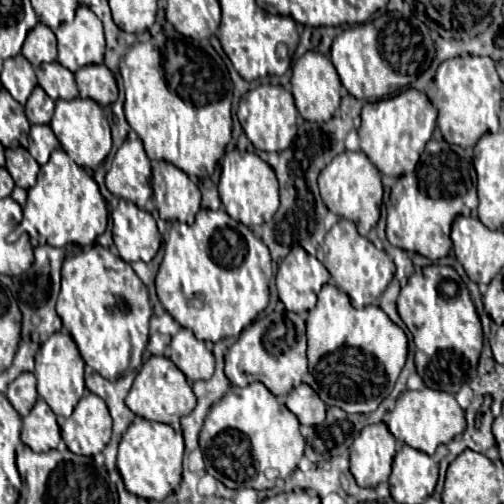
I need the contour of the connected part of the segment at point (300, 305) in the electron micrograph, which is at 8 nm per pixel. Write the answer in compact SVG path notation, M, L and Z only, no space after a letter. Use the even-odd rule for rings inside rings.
M295 246L279 264L275 278L285 308L303 314L315 306L317 292L328 283L330 274L316 257Z

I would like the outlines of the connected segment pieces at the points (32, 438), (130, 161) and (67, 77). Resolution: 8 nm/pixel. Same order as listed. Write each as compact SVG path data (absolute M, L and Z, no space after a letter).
M41 398L33 406L33 410L23 418L23 430L21 440L33 450L33 452L47 452L59 446L61 434L59 424L55 420L53 410L43 402Z
M135 136L127 138L113 158L113 166L105 176L105 186L111 194L145 208L153 194L151 160L145 154L143 142Z
M49 62L49 64L39 66L37 68L37 80L39 80L39 86L53 100L59 100L59 98L71 100L71 98L79 96L73 72L67 70L65 66L61 66L59 62Z

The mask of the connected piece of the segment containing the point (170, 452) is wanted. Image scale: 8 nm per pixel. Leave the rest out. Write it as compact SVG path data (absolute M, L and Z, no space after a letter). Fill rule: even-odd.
M137 416L119 444L117 468L129 492L147 500L163 500L181 482L183 456L184 438L181 431Z

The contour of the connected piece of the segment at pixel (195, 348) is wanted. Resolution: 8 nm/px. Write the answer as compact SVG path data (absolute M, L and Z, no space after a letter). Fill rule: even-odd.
M179 328L179 332L171 340L171 362L191 382L211 378L215 370L213 352L187 328Z

